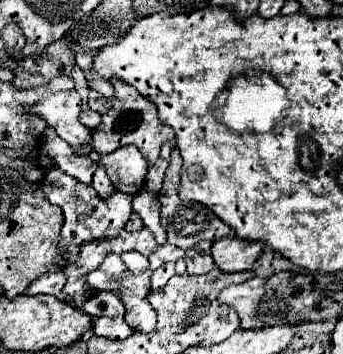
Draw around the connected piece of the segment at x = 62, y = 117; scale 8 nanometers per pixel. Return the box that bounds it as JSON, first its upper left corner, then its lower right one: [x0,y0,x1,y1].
[33,90,91,148]

